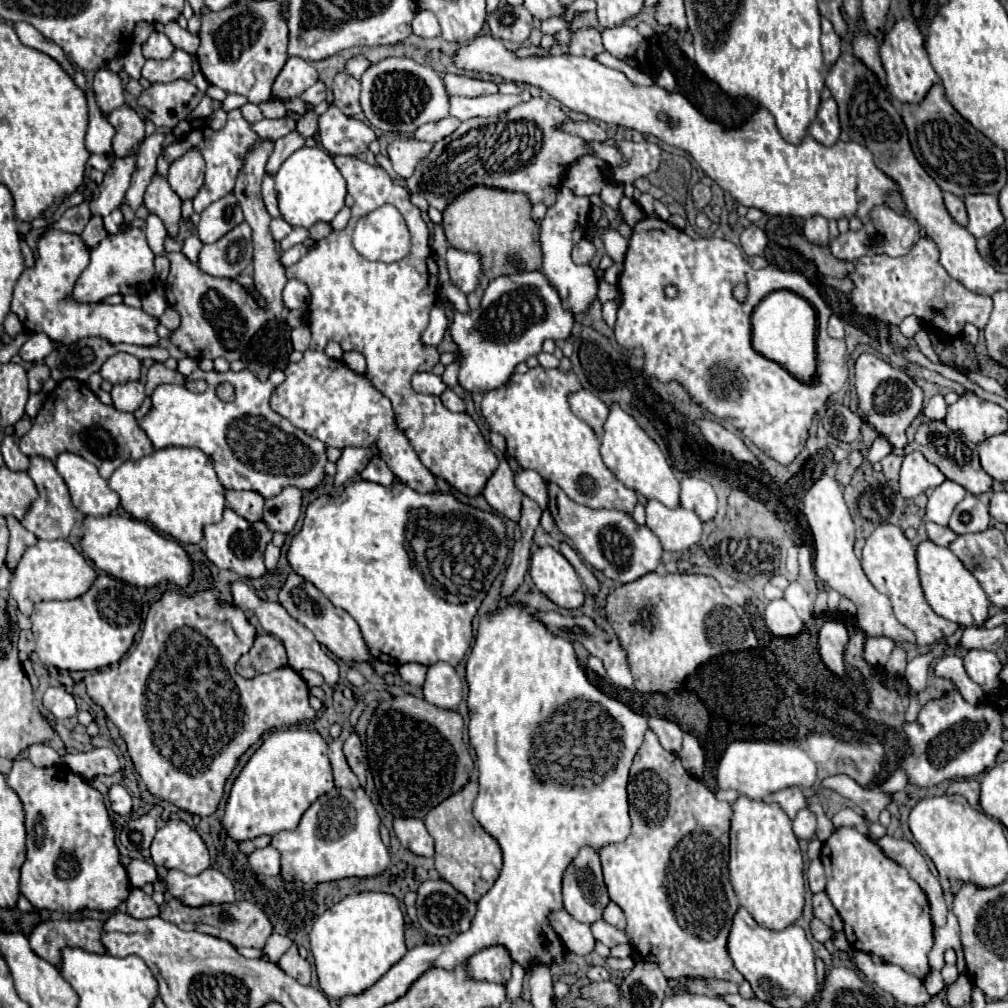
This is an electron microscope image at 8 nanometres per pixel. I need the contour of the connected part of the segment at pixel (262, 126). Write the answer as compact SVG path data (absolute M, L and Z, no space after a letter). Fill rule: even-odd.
M284 116L284 118L280 118L280 120L262 120L262 122L252 124L252 128L254 128L262 138L272 140L272 142L276 142L278 138L286 136L288 132L292 132L294 126L296 126L296 122L294 122L292 118L288 118L288 116Z

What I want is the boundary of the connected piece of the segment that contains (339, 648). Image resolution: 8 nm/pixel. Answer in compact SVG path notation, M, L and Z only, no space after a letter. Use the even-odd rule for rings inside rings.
M290 572L284 586L280 588L280 594L278 594L278 602L286 608L286 612L296 618L298 622L302 622L308 630L312 630L312 634L316 636L316 640L326 646L334 656L350 662L350 660L372 660L370 652L368 652L368 646L366 642L362 640L362 634L360 634L360 628L356 624L356 620L342 608L336 608L332 606L332 602L310 582L306 582L300 574L296 572Z

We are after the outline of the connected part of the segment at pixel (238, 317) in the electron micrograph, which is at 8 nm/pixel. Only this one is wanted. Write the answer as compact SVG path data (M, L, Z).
M172 252L168 258L172 268L166 280L166 300L182 318L180 328L172 334L172 342L190 358L240 360L248 340L268 320L266 310L236 280L208 276L180 252Z

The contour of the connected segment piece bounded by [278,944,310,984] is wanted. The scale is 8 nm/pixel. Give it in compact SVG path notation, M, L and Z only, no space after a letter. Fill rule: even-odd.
M292 944L290 950L278 960L278 966L290 976L294 976L300 984L310 984L310 964L298 954L296 944Z

